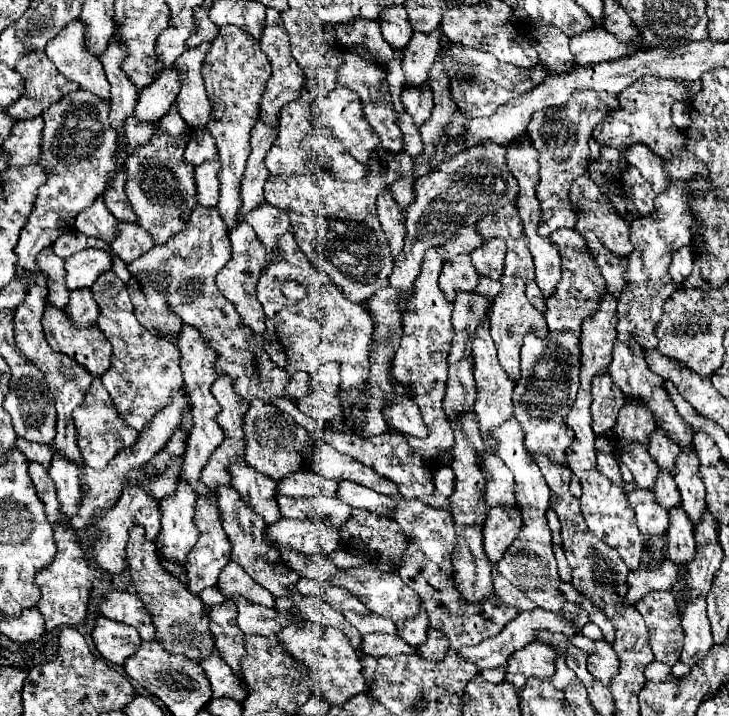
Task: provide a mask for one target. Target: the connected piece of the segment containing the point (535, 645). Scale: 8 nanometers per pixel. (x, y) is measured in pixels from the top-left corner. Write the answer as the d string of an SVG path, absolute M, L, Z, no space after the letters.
M531 642L529 646L511 654L505 670L505 682L513 684L517 694L531 678L549 682L555 670L555 650L543 642Z

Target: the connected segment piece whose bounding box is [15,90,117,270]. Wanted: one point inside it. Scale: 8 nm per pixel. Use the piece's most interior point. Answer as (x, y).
(77, 143)

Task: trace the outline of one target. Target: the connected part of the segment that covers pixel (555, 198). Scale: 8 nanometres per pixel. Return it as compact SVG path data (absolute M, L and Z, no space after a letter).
M577 92L569 98L569 102L557 110L537 110L533 114L527 134L531 136L533 148L539 152L539 182L537 182L537 198L541 202L541 226L539 234L549 236L553 230L561 226L575 228L577 214L569 202L569 186L577 176L583 176L587 170L589 158L589 138L593 128L605 118L607 110L617 108L615 94L599 94L599 92Z

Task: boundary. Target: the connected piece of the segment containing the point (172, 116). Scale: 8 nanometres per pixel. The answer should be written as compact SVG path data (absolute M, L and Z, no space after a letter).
M177 104L173 108L169 108L169 114L165 114L165 118L159 120L159 130L169 132L169 136L181 136L187 134L187 122L181 118L181 114L177 114Z

